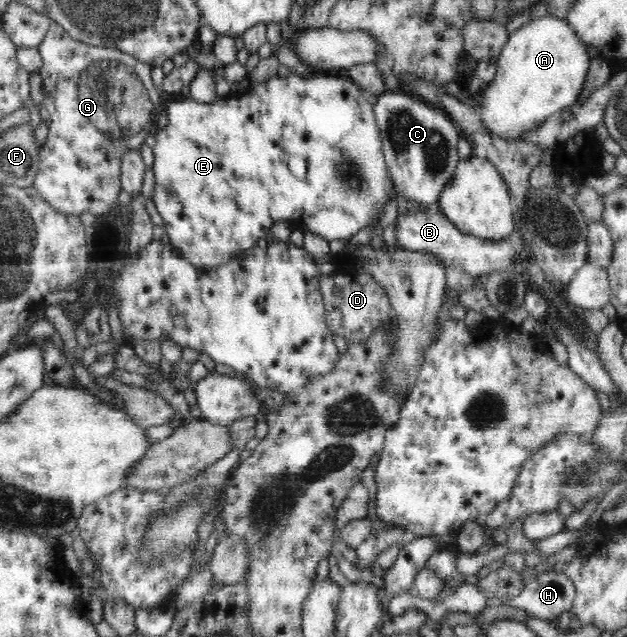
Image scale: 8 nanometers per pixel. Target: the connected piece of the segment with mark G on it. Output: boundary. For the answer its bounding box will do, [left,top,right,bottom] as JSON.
[34,20,161,217]

